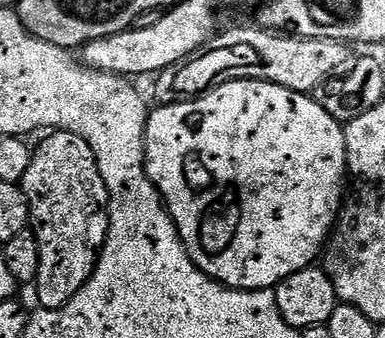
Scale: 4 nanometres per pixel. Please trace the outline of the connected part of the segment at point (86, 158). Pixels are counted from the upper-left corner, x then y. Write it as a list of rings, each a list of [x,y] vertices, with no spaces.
[[[66,130],[44,136],[47,137],[39,145],[34,145],[21,187],[31,205],[31,224],[41,250],[41,266],[33,291],[39,299],[38,307],[50,310],[64,308],[94,274],[111,218],[107,211],[107,187],[89,142]]]

